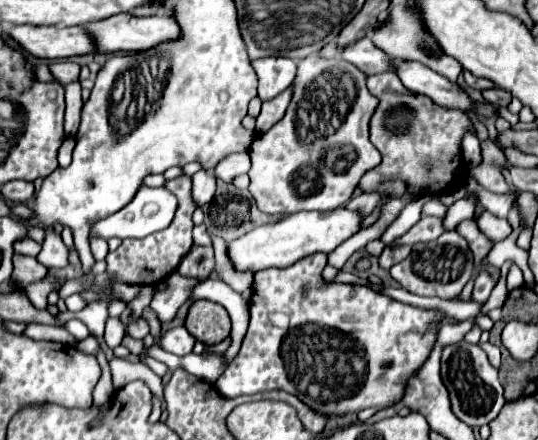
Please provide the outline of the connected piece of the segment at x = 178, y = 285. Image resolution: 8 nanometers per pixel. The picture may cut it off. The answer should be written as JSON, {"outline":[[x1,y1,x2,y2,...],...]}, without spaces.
{"outline":[[175,271,165,281,169,281,169,289,157,291,153,301,151,301,151,309,157,313,161,323,165,323,165,321,175,317,179,307,189,299,189,289,193,289,193,285,197,285,199,279,183,277,183,275,179,275]]}

